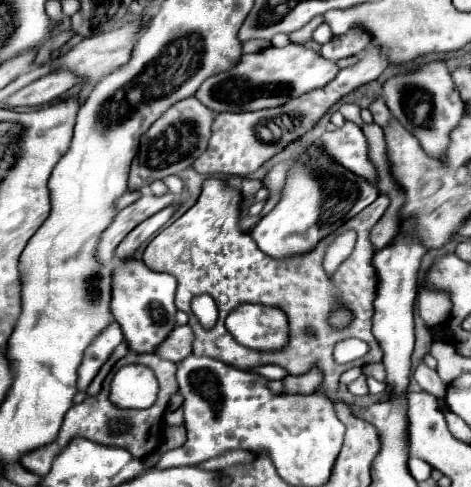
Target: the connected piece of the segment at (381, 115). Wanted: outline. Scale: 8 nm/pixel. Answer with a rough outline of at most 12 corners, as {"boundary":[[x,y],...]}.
{"boundary":[[384,98],[370,104],[374,122],[386,126],[392,116]]}

